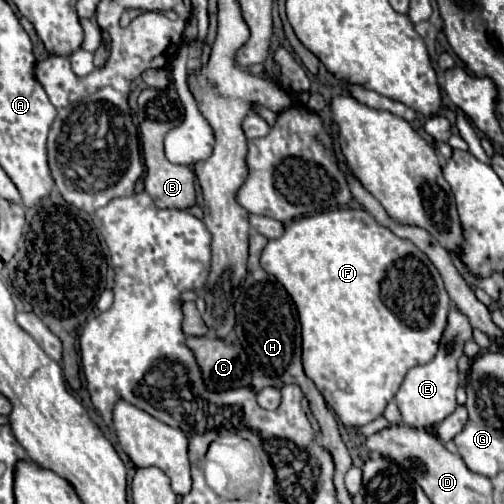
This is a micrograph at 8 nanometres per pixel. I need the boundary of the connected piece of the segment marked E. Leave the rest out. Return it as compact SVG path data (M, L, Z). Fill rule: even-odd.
M452 306L450 314L448 314L448 326L446 326L444 336L442 336L442 340L440 340L440 350L438 350L438 354L434 356L432 362L428 362L428 364L424 364L424 366L414 366L412 370L408 370L408 374L406 374L406 378L404 378L404 382L402 382L402 386L400 386L398 392L396 392L396 398L394 398L394 400L396 400L396 404L398 404L398 410L400 410L400 414L402 414L402 422L404 422L404 424L416 426L416 428L430 428L430 426L440 424L446 416L450 416L450 414L456 410L456 388L458 388L458 368L456 368L456 362L458 362L458 358L460 358L462 352L464 352L464 342L470 340L470 338L472 338L472 326L470 326L468 318L466 318L464 314L460 314L460 312L456 312L454 306Z

